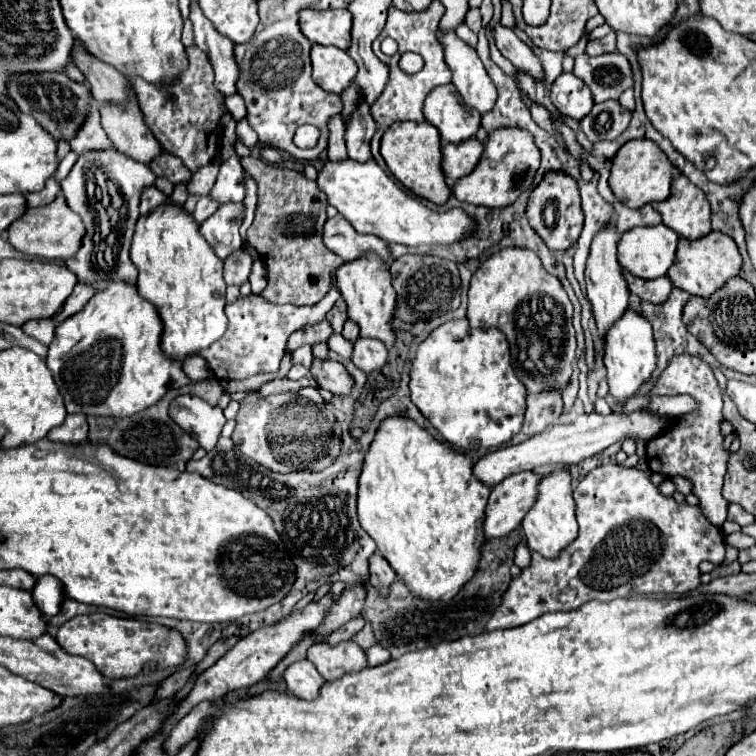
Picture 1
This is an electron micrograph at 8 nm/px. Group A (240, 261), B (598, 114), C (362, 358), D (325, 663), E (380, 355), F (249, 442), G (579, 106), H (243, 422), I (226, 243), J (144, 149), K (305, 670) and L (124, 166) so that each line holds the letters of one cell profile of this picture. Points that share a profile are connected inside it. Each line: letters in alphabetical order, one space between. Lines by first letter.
A
B
C E
D
F H
G
I
J
K
L

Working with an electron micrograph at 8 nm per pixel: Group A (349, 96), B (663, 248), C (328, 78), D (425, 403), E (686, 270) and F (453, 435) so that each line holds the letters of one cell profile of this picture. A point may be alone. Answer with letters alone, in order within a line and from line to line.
A
B
C
D F
E

